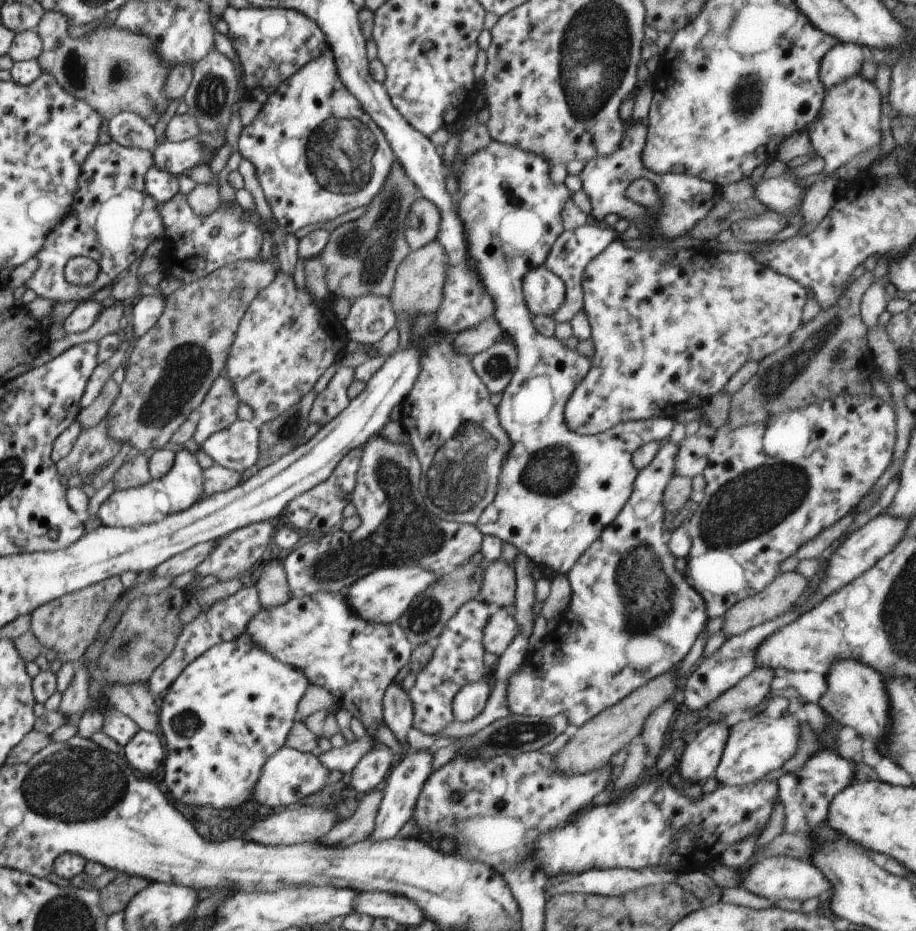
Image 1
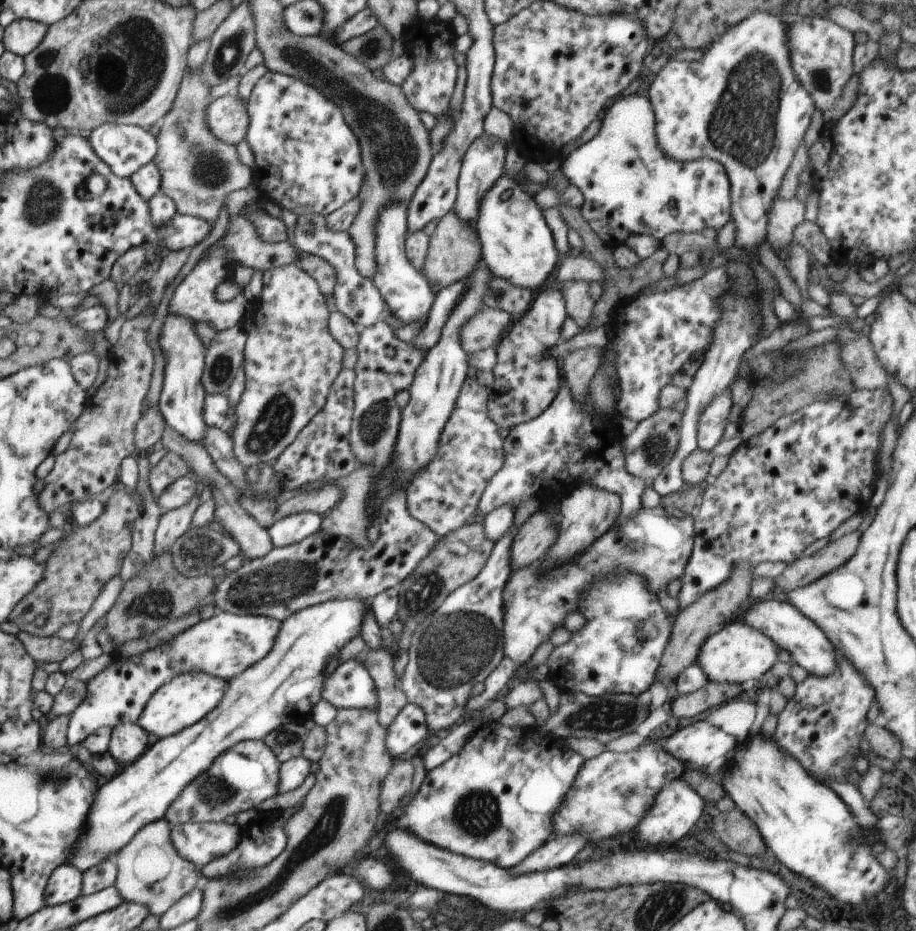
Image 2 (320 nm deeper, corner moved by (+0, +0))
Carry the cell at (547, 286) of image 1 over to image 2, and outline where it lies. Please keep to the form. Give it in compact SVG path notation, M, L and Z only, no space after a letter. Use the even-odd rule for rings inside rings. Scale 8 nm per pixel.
M503 174L496 179L490 190L483 194L475 226L482 245L481 258L497 277L505 278L514 286L537 292L546 287L556 274L560 254L542 209L535 197L525 192L508 175Z

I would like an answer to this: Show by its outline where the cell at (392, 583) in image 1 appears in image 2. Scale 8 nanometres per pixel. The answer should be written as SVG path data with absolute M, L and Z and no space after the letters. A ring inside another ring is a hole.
M336 599L302 609L281 621L281 628L270 652L262 657L262 660L227 682L223 700L214 707L214 710L178 734L159 739L146 749L134 764L130 763L124 772L120 772L118 778L114 777L114 780L98 788L98 798L90 808L90 830L86 830L86 834L81 834L75 844L75 851L69 859L66 859L66 864L73 864L80 872L86 872L106 859L116 859L122 848L132 840L136 830L140 830L144 824L152 820L160 820L166 814L172 800L180 794L180 790L202 772L206 772L208 766L221 752L243 740L262 741L269 732L280 725L302 724L312 719L312 708L321 699L321 688L325 681L322 673L332 657L350 638L360 634L361 624L368 609L371 609L371 606L365 599Z

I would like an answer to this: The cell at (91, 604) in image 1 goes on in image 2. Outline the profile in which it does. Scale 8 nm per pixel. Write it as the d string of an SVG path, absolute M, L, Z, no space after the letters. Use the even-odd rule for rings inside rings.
M121 487L108 498L96 520L81 527L68 528L65 535L50 546L53 551L45 562L41 581L14 606L9 620L16 622L20 631L37 637L51 637L65 624L79 623L107 582L121 573L123 560L131 547L134 521L141 513L142 507L136 496ZM40 614L48 617L44 627L34 625Z

